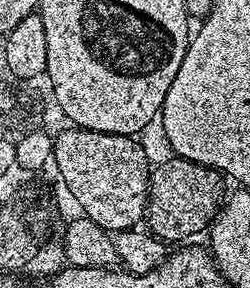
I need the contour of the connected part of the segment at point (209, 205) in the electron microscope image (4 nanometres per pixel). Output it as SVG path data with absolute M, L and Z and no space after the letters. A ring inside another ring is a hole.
M170 156L170 161L162 165L154 164L149 174L149 202L145 204L144 220L147 222L148 232L164 243L181 243L186 239L193 239L196 233L204 234L212 225L223 204L223 192L221 193L222 174L216 169L200 165L194 161L188 161L182 157Z

